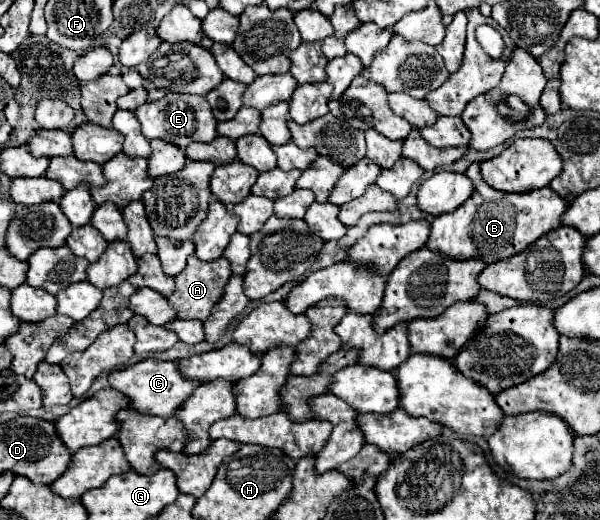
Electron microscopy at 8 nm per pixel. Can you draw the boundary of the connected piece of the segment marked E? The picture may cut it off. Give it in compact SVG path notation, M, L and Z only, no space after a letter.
M168 93L166 97L158 99L158 101L146 101L142 107L138 107L134 111L134 115L140 121L142 133L146 139L162 139L162 141L174 143L180 149L186 149L186 145L190 141L210 143L216 137L218 121L214 119L206 97Z

